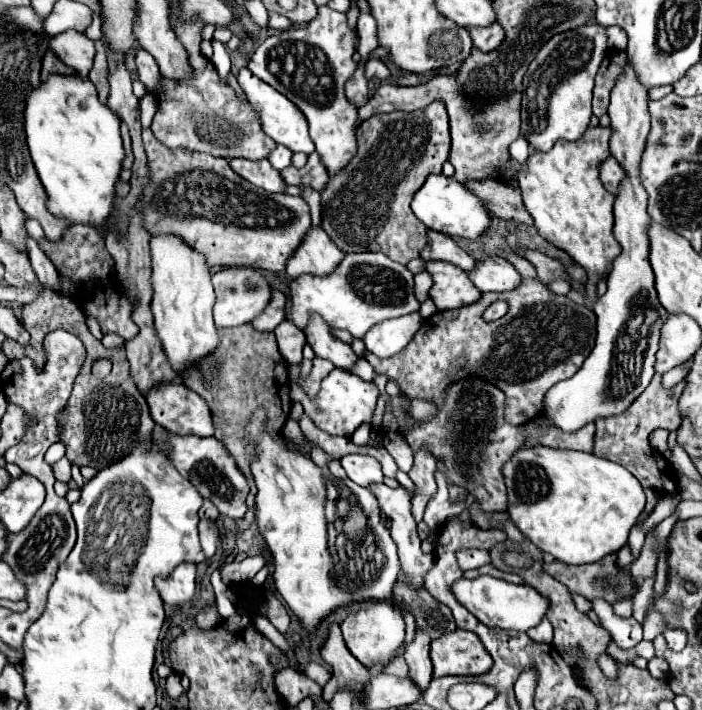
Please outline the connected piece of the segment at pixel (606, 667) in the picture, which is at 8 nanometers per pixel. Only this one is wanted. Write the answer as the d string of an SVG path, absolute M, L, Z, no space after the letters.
M609 655L599 657L599 665L601 665L601 671L603 671L607 677L615 677L615 675L617 675L617 665L615 665L615 659L613 659L613 657L609 657Z

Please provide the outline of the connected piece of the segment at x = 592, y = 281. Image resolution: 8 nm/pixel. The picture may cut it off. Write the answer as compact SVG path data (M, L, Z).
M603 127L587 129L587 133L581 137L581 141L573 141L573 143L557 141L549 153L533 151L527 161L527 173L519 173L519 187L521 187L523 203L525 203L525 209L529 211L529 215L535 219L533 225L535 225L537 233L545 241L555 245L557 249L565 251L577 265L581 265L585 269L585 273L587 273L585 289L587 289L587 295L591 297L589 301L595 301L595 287L597 287L599 279L607 277L607 273L613 267L615 257L621 253L621 247L613 237L615 195L605 191L599 181L599 165L603 159L609 157L609 137L611 137L609 127L607 129L603 129Z

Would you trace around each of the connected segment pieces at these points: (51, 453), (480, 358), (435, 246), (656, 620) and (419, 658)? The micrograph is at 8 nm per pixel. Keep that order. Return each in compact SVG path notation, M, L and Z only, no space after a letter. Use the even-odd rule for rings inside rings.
M53 443L53 445L47 449L47 453L45 453L45 461L47 461L49 465L53 465L53 463L57 463L63 455L65 455L65 447L63 447L61 443Z
M523 277L521 285L509 293L483 293L479 301L453 309L453 311L439 311L423 321L421 329L415 333L411 343L389 359L379 359L371 351L365 351L365 359L373 365L375 373L385 375L389 381L395 381L407 397L429 399L435 405L441 405L445 387L455 381L463 379L465 375L481 375L487 381L495 383L507 395L507 421L511 425L525 425L527 421L535 419L545 409L545 393L557 381L573 377L583 361L589 357L595 343L595 313L585 307L573 303L569 297L555 295L539 277L529 279ZM497 299L505 299L509 303L509 311L497 321L483 321L481 313Z
M427 231L427 245L425 249L421 249L421 259L447 261L461 267L463 271L475 269L475 259L469 253L465 253L449 235L437 231Z
M649 607L647 617L645 617L645 623L643 623L643 633L645 633L643 639L645 639L645 641L651 641L651 639L655 639L655 635L661 633L661 631L663 631L663 619L661 619L659 613L653 611L653 607Z
M417 631L413 643L403 653L407 667L409 667L409 679L419 687L421 693L425 693L425 689L429 689L429 681L433 679L429 643L431 643L429 635L425 635L423 631Z

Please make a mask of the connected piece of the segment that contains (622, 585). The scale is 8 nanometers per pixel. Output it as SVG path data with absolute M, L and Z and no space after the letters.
M615 555L603 557L597 563L587 565L565 565L561 561L543 563L543 571L561 581L569 591L579 593L587 599L601 597L607 603L633 595L633 579L615 565Z

